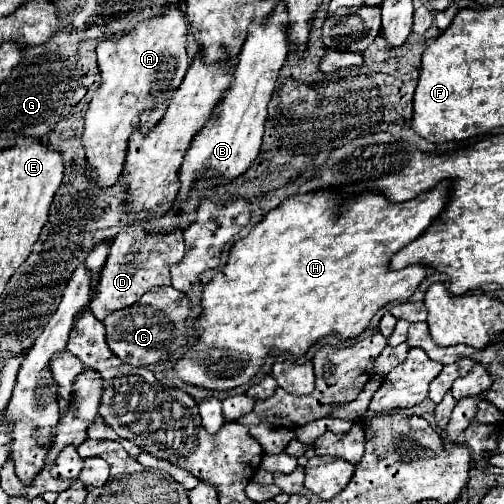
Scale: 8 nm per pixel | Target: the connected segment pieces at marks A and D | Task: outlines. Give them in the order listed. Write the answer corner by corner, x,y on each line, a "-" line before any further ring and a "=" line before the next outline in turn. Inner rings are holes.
165,4
157,16
139,22
131,32
121,38
105,38
97,46
97,62
101,70
101,88
89,102
89,110
85,114
85,132
83,146
85,156
91,166
91,176
99,186
111,186
123,172
123,156
127,156
127,140
133,130
149,130
163,116
167,102
171,98
171,90
177,88
189,68
189,56
185,50
187,42
187,18
181,4
=
141,224
125,226
123,232
119,232
111,242
107,262
101,268
99,284
93,290
93,298
89,302
89,310
97,320
103,322
111,312
135,304
147,290
155,286
169,286
171,284
169,270
183,258
183,254
185,254
185,242
183,242
183,230
179,228
161,234
161,232
145,232

